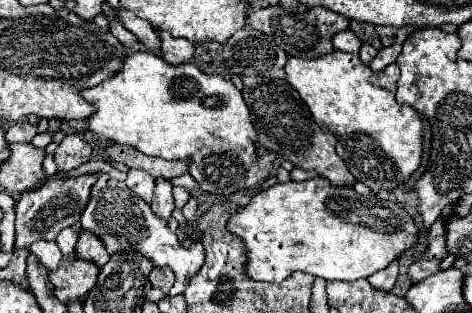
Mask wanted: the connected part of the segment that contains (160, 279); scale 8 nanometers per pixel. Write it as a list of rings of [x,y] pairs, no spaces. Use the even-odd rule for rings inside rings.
[[[154,268],[152,270],[152,274],[150,274],[150,282],[152,282],[152,286],[154,288],[160,288],[162,292],[166,292],[168,294],[168,290],[174,286],[174,274],[172,274],[172,270],[170,268]]]

